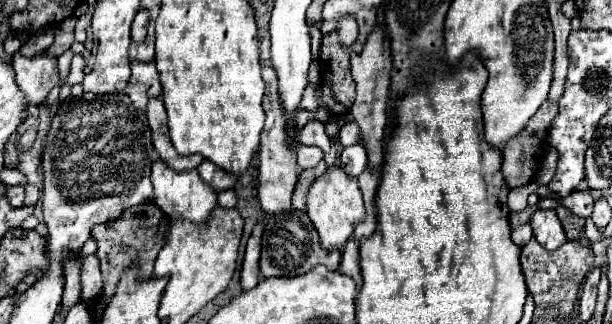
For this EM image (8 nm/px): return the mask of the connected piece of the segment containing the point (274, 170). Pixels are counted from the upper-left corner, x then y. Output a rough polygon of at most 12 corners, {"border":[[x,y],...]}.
{"border":[[272,65],[262,68],[267,114],[259,148],[259,200],[267,214],[291,208],[295,152]]}

